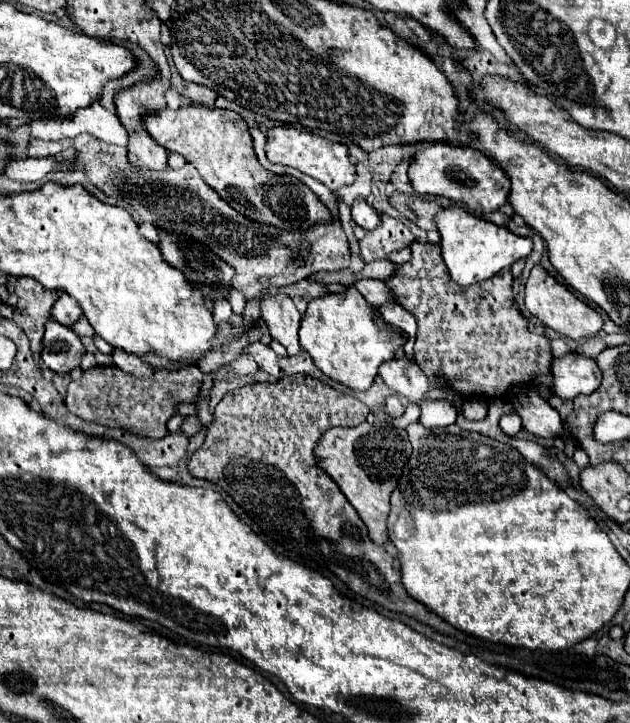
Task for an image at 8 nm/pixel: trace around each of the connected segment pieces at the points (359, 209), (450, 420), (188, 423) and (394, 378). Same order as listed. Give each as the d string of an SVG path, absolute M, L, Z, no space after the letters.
M357 198L351 206L353 212L353 220L363 228L363 230L373 230L379 224L379 212L375 208L371 208L365 198Z
M427 400L423 402L423 412L419 416L419 422L425 428L437 428L437 426L449 426L455 424L457 410L447 400Z
M187 416L185 422L183 422L183 426L181 426L181 432L191 438L191 436L195 436L201 428L203 428L203 426L201 426L201 422L199 422L197 416Z
M405 356L401 360L389 360L379 366L379 374L383 382L407 400L427 400L427 392L431 390L427 374Z

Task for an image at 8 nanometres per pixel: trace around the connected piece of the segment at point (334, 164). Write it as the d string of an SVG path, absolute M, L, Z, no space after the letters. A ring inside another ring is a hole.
M271 128L267 132L265 152L267 152L269 162L285 164L295 170L301 170L303 174L325 184L329 190L337 190L343 184L351 184L357 178L355 166L351 164L349 154L347 154L347 146L337 144L337 142L329 142L329 140L315 136L311 132L299 132L295 128Z

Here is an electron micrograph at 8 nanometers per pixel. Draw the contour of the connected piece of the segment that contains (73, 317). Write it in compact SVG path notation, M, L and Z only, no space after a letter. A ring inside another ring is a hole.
M63 294L63 296L55 302L55 306L53 306L53 310L51 310L51 316L53 316L59 324L63 324L63 326L67 326L67 328L73 328L73 324L75 324L83 314L81 314L79 304L77 304L71 296Z

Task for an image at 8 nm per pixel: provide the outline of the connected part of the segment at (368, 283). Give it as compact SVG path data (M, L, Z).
M357 280L355 288L375 308L383 306L385 302L397 302L397 296L393 294L393 290L385 282L381 282L381 280Z

